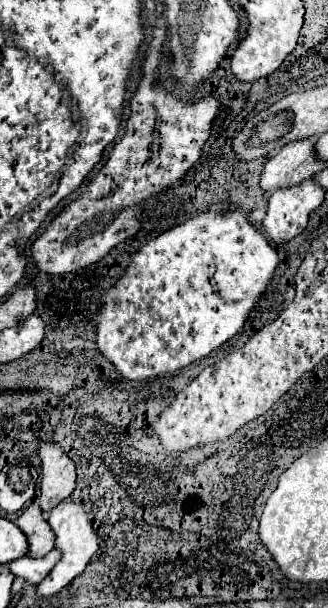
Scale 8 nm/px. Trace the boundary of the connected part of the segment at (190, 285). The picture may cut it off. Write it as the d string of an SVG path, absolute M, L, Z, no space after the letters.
M200 212L142 244L114 284L114 290L110 288L100 296L100 308L94 318L98 350L128 380L180 370L208 356L242 330L276 266L278 254L244 212Z

